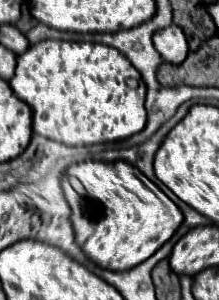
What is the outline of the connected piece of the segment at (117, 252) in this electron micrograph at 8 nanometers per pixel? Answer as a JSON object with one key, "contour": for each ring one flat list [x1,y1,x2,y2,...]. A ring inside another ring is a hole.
{"contour":[[84,161,72,165,62,179,66,201,72,209,76,243,102,269,128,271,152,257,180,227,182,211,142,171,124,161],[70,177,76,177,84,193,78,193]]}

